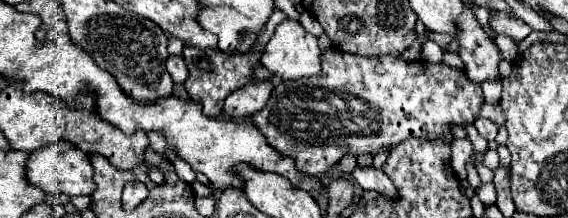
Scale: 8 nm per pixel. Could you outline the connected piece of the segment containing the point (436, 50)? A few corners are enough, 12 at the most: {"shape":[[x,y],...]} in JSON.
{"shape":[[428,39],[422,45],[424,61],[442,63],[444,51]]}

